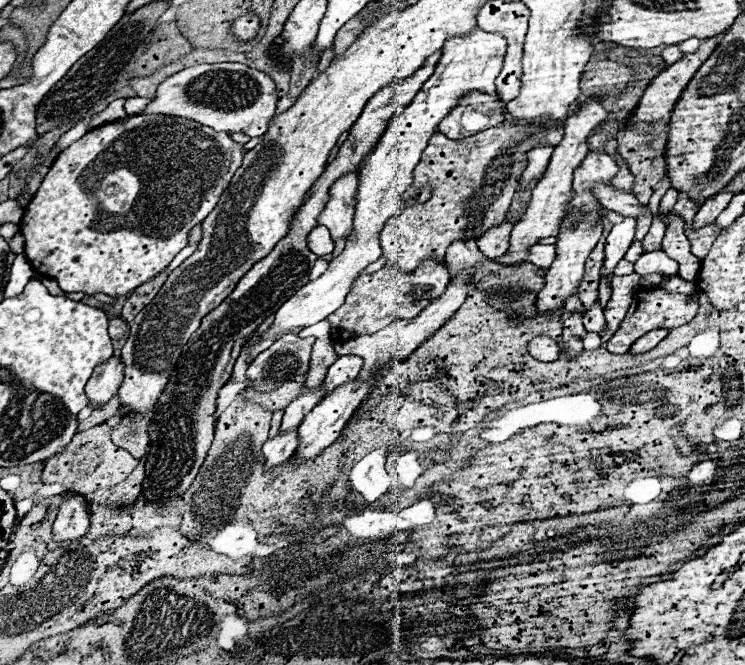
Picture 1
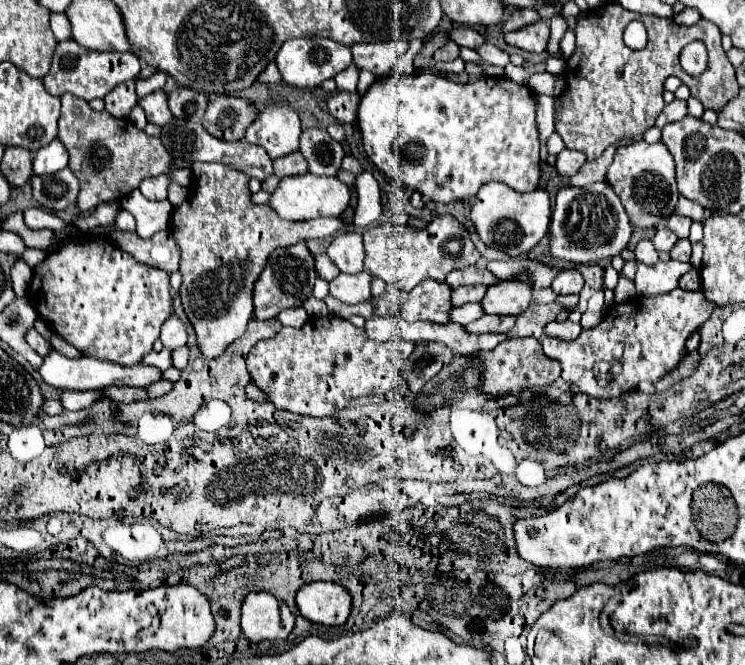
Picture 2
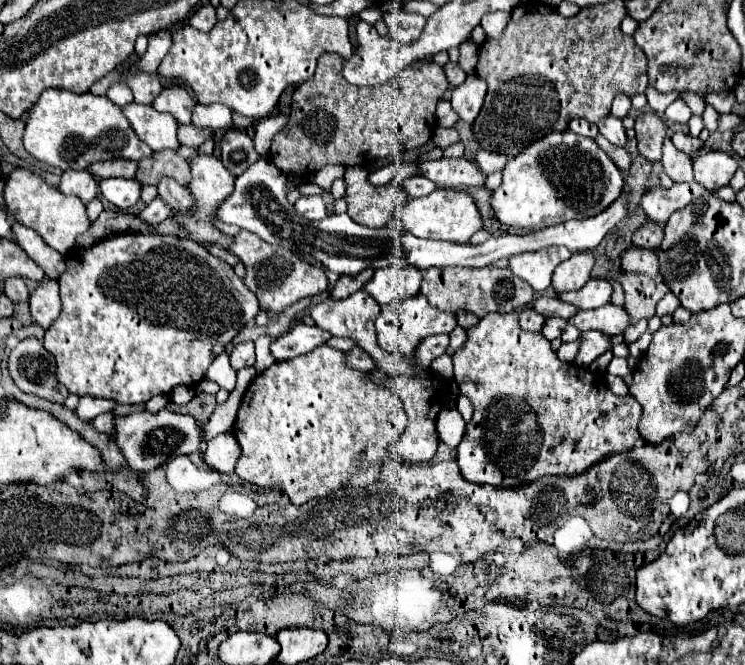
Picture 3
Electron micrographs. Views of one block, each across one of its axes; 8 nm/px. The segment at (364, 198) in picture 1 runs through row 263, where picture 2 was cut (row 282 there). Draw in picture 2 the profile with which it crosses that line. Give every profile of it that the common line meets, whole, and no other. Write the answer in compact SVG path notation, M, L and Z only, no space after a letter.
M368 270L360 274L340 274L330 282L330 294L344 304L360 304L372 296L372 278Z

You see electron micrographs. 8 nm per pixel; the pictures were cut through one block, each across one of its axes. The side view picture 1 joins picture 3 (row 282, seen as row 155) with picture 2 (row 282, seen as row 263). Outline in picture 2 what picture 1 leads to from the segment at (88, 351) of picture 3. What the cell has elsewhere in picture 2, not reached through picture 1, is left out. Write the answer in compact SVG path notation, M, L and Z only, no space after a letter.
M82 234L70 236L66 242L58 242L58 246L46 254L44 262L34 268L34 276L28 286L28 300L36 308L38 316L84 356L122 366L142 364L144 356L152 352L152 344L160 338L164 320L174 316L170 272L132 260L128 252L116 248L116 244L112 244L106 236Z

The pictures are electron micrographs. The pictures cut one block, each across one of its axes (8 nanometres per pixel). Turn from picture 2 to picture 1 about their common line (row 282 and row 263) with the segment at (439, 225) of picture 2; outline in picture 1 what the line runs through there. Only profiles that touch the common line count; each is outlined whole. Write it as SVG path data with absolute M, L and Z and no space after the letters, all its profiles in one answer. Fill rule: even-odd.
M502 122L500 126L478 132L462 140L448 140L436 132L422 152L422 160L414 170L414 184L404 192L404 210L386 220L382 228L382 256L386 264L396 264L400 270L414 272L426 260L444 260L446 248L454 240L478 238L488 228L496 226L508 212L516 178L524 172L526 154L532 146L556 146L564 138L564 124L558 122ZM430 184L432 198L424 204L412 204L414 194Z

